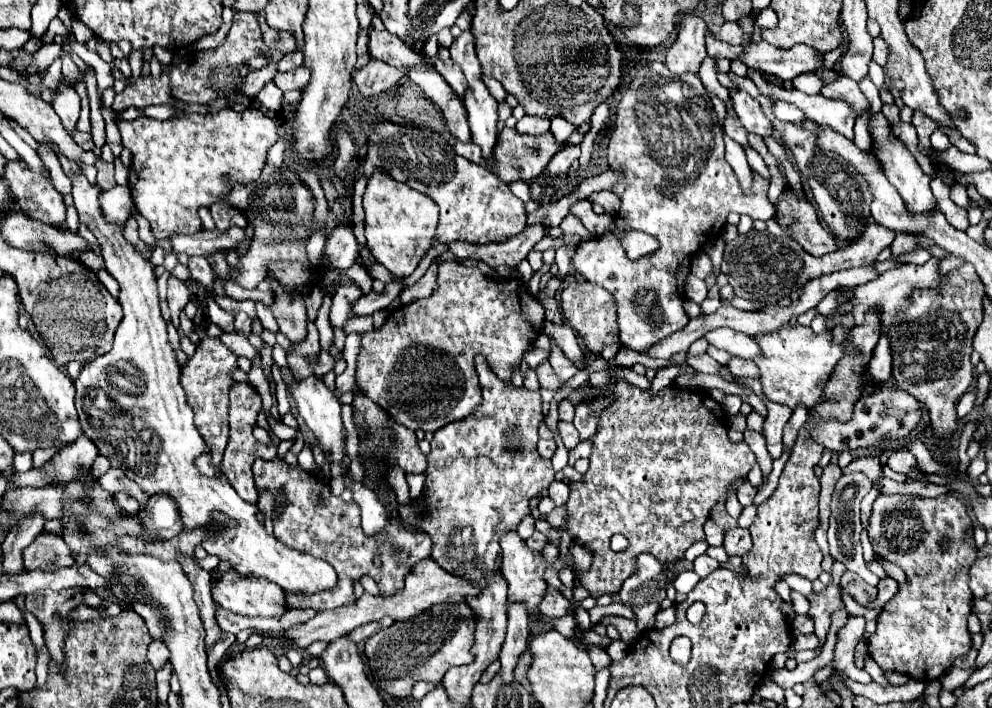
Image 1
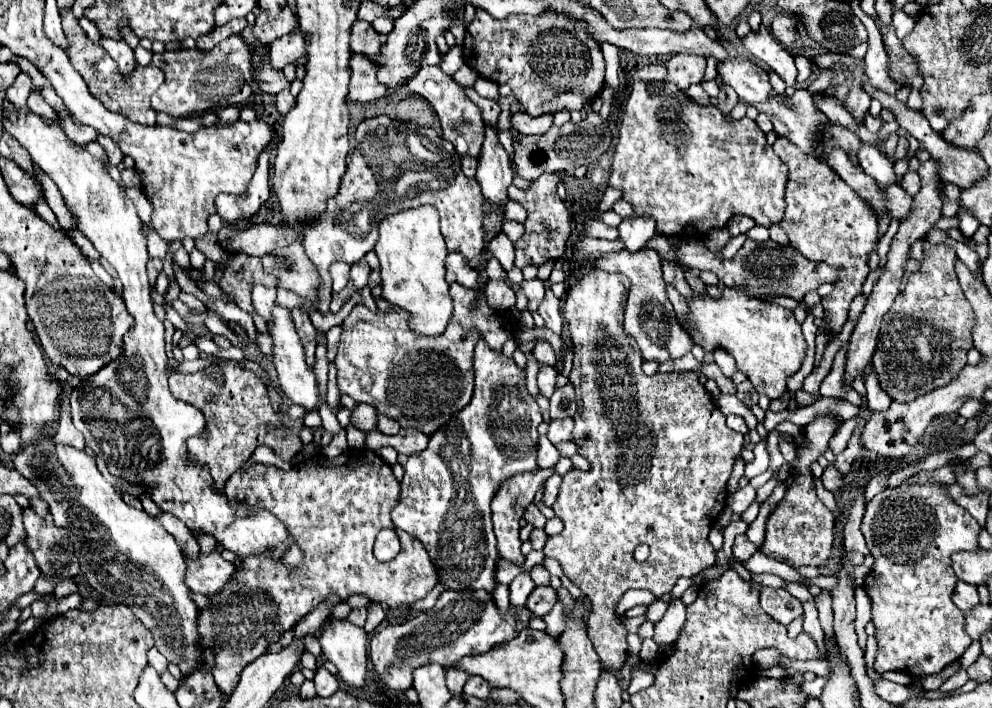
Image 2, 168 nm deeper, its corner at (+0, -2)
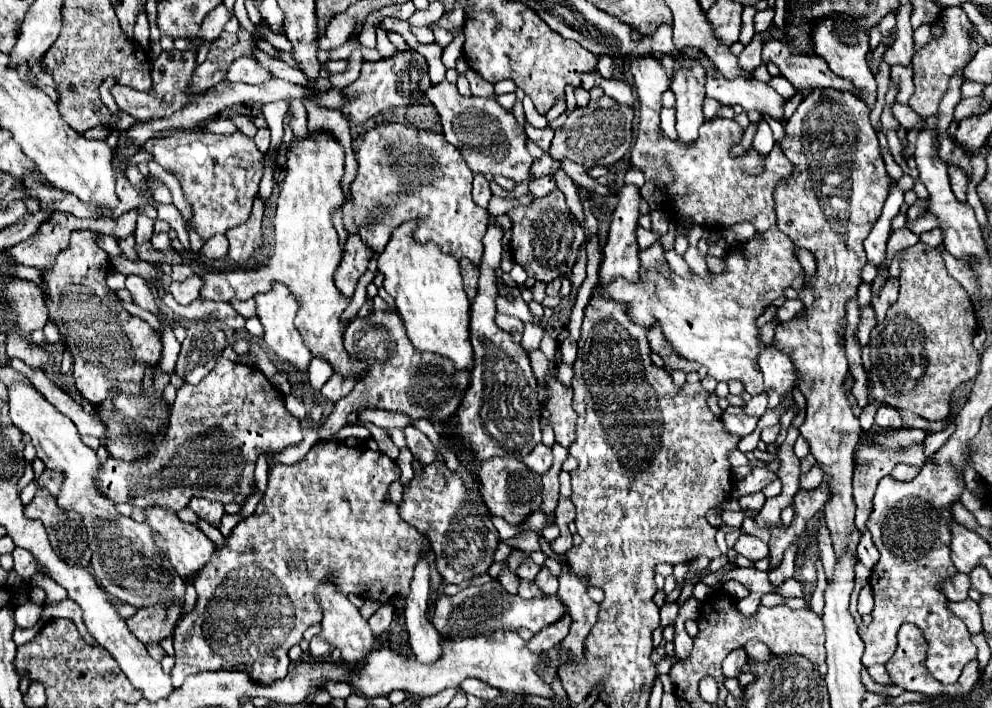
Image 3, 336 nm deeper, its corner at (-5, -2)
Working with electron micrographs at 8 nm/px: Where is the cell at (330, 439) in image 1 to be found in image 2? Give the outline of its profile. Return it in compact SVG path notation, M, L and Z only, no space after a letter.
M274 306L272 310L272 320L268 324L270 328L270 334L272 334L272 340L274 340L274 366L276 366L276 372L278 372L278 380L280 380L280 388L282 392L286 394L286 398L292 402L292 404L298 404L306 410L318 410L318 402L320 402L320 390L318 390L318 382L316 382L316 376L314 376L314 370L306 364L306 358L304 358L304 348L302 348L302 342L294 330L294 324L292 324L292 318L290 318L290 312L286 308L280 308L280 306Z

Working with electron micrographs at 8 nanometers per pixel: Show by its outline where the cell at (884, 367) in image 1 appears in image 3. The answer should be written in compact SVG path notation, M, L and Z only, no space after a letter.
M881 406L881 410L875 416L875 424L879 428L887 428L887 430L899 430L901 428L901 418L899 418L899 410L893 410L889 406Z

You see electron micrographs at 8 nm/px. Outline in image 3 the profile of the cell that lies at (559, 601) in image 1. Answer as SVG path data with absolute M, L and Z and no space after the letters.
M519 580L519 592L517 592L521 598L537 598L537 596L543 596L543 592L537 588L535 582L529 582L529 580Z

